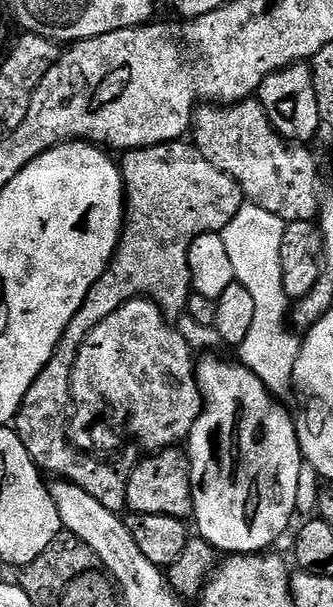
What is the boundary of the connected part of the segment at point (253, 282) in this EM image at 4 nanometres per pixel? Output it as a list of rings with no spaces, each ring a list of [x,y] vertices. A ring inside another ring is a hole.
[[[244,202],[241,210],[237,210],[233,222],[229,222],[229,226],[225,226],[221,233],[225,242],[225,250],[229,254],[229,263],[233,266],[235,283],[245,286],[245,290],[249,290],[254,303],[253,326],[250,328],[245,342],[238,345],[238,363],[253,370],[253,374],[257,374],[257,378],[261,378],[261,382],[265,382],[265,386],[280,402],[287,402],[290,396],[292,399],[295,392],[295,367],[301,343],[300,337],[298,335],[295,337],[296,333],[289,327],[289,301],[285,294],[281,274],[281,242],[286,229],[287,224],[281,218],[277,218],[277,214],[269,214],[269,210],[261,210],[261,206]]]

